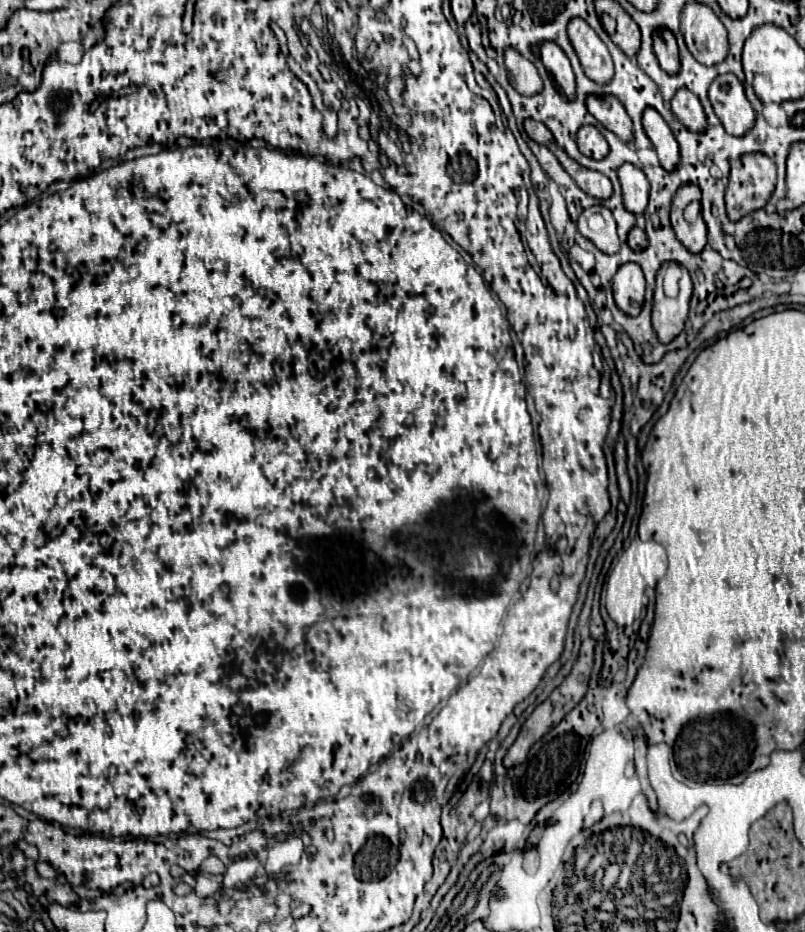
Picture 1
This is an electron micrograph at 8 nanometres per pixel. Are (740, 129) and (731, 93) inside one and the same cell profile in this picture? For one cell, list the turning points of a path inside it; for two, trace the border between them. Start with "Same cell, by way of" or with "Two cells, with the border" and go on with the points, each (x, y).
Same cell, by way of (732, 111)

